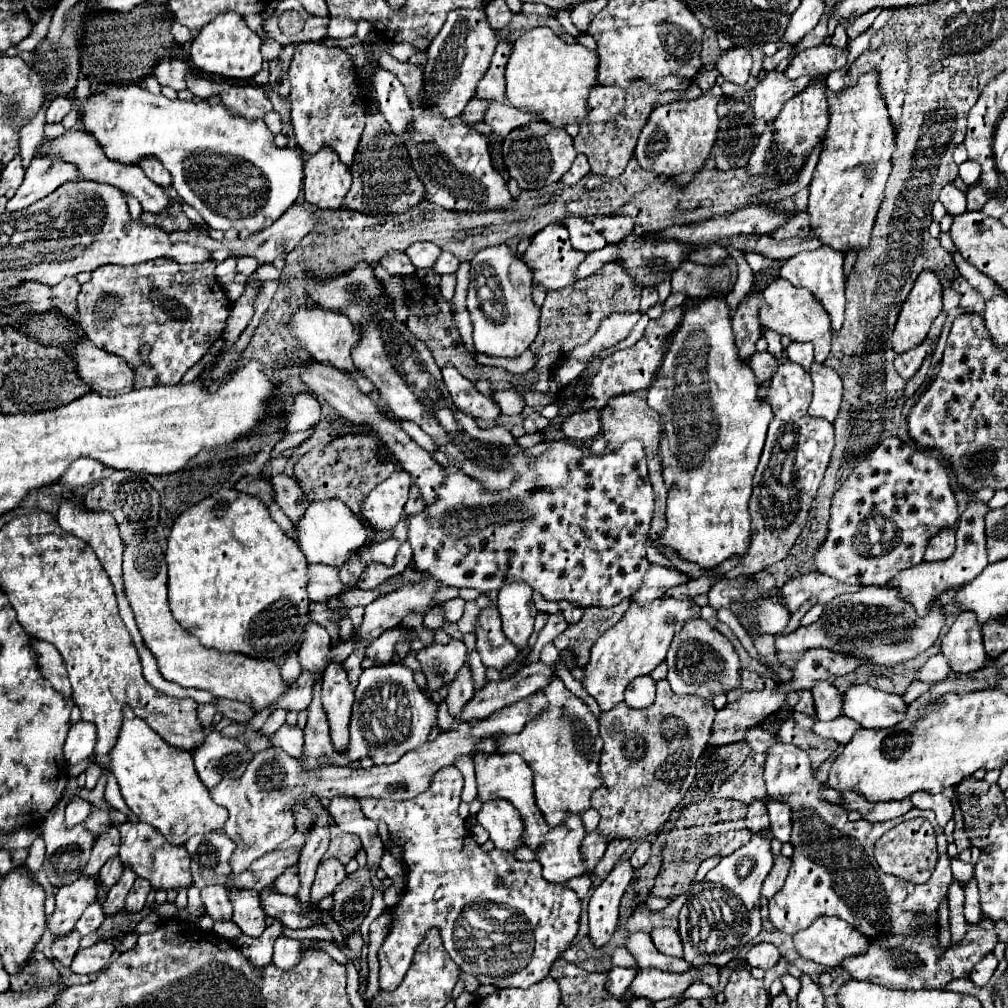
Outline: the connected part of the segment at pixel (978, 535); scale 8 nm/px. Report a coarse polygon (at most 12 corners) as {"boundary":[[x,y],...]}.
{"boundary":[[971,501],[955,553],[921,561],[891,579],[919,615],[941,591],[975,579],[989,563],[983,517]]}

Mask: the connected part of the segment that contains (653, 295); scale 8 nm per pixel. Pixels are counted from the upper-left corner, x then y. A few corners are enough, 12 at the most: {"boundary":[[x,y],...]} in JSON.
{"boundary":[[643,289],[639,313],[647,313],[659,301],[655,289]]}

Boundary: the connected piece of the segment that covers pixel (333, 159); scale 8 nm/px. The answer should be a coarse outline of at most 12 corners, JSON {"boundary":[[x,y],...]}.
{"boundary":[[331,147],[305,161],[305,201],[339,209],[349,167]]}

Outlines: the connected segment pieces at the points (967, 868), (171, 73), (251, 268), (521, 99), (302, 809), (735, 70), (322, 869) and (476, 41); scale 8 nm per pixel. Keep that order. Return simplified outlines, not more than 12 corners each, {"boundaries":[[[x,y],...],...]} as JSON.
{"boundaries":[[[951,859],[953,877],[963,885],[973,875],[973,865]],[[161,59],[153,75],[175,91],[187,89],[191,67],[181,59]],[[241,257],[237,271],[251,277],[259,261],[253,257]],[[523,33],[505,99],[555,127],[583,123],[595,51]],[[297,803],[293,807],[295,827],[305,833],[313,823],[311,811]],[[731,47],[715,67],[727,81],[743,85],[751,71],[751,55]],[[337,859],[321,861],[311,887],[311,903],[333,895],[345,879]],[[483,9],[451,11],[429,45],[427,103],[463,113],[491,63]]]}

